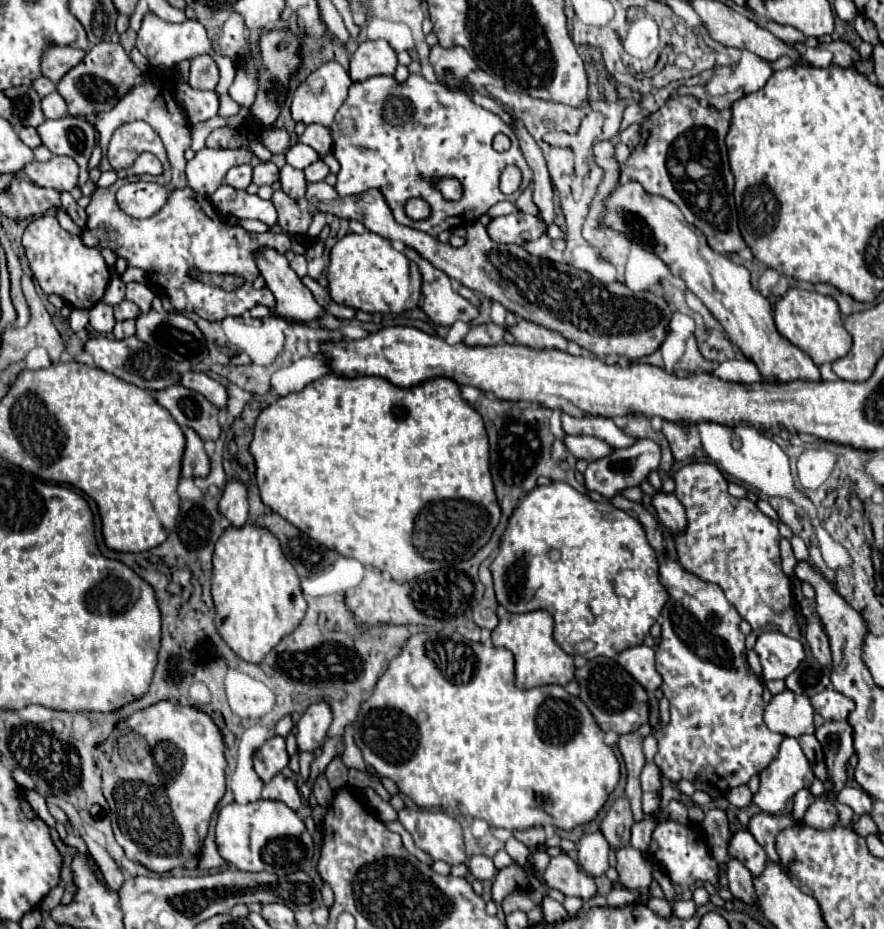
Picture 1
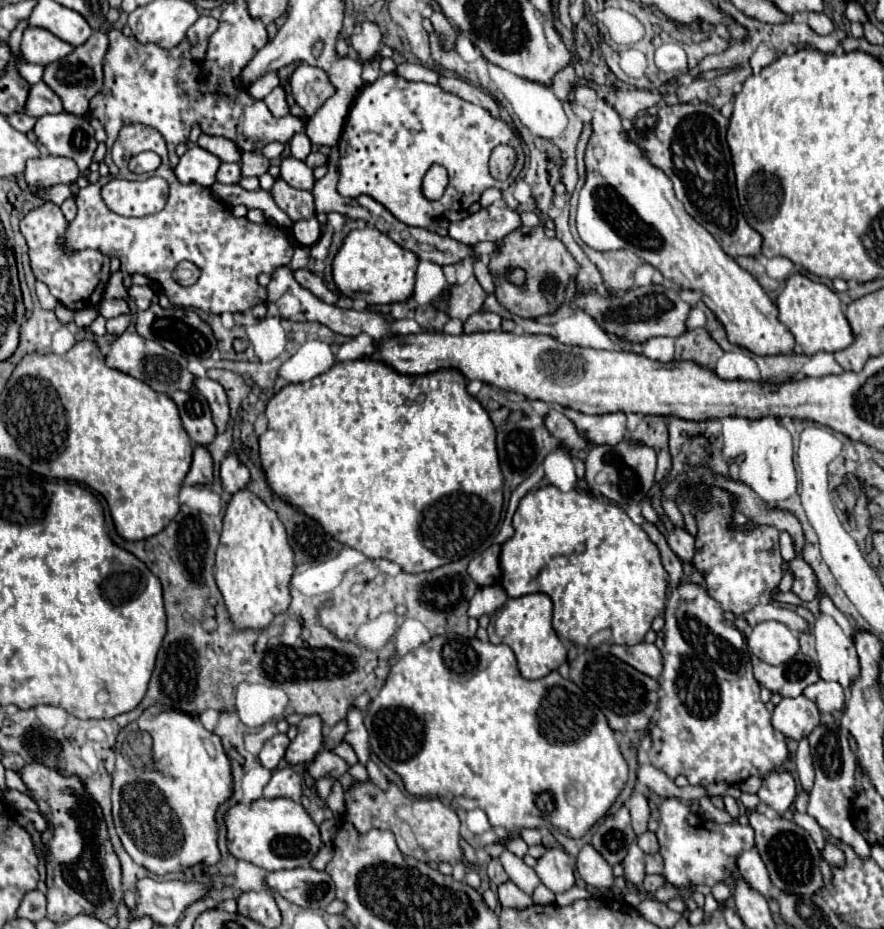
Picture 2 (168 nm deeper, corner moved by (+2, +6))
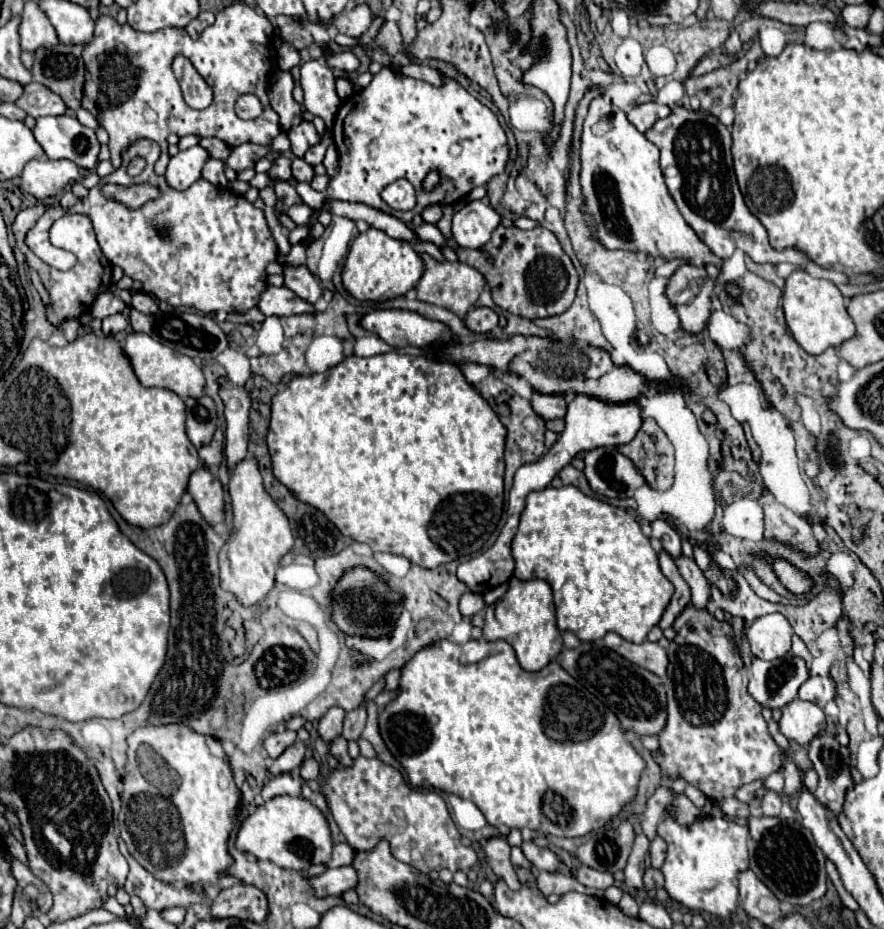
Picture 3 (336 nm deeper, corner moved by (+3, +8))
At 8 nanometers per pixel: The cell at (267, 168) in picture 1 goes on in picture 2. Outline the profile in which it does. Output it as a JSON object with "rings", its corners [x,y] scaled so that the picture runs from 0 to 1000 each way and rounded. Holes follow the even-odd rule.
{"rings":[[[279,163],[273,169],[273,188],[275,191],[293,191],[298,186],[302,186],[304,182],[304,171],[300,167],[295,167],[293,163]]]}

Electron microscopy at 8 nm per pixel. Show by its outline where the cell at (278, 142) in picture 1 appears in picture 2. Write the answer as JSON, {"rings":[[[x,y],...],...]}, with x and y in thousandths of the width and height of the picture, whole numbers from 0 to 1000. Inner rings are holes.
{"rings":[[[261,3],[252,8],[250,27],[236,40],[227,68],[216,64],[212,42],[196,53],[184,53],[175,46],[157,46],[150,38],[141,40],[135,31],[123,31],[121,40],[123,55],[117,64],[117,96],[101,109],[101,119],[117,130],[121,141],[119,175],[128,191],[135,182],[126,173],[126,158],[141,130],[144,135],[160,132],[175,137],[189,154],[193,180],[202,173],[198,158],[212,154],[218,135],[225,135],[232,145],[261,150],[273,163],[295,163],[307,152],[325,154],[343,139],[343,132],[331,124],[318,128],[309,126],[298,109],[282,102],[282,94],[275,89],[270,91],[273,76],[282,64],[286,64],[286,59],[304,44],[300,27],[293,20],[286,20],[277,5]]]}

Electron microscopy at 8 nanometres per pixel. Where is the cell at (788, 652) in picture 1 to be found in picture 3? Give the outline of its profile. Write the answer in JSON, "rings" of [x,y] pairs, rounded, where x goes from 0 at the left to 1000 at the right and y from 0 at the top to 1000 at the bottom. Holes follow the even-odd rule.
{"rings":[[[882,660],[857,664],[844,679],[851,703],[867,712],[887,707],[896,696],[896,684],[896,673]]]}

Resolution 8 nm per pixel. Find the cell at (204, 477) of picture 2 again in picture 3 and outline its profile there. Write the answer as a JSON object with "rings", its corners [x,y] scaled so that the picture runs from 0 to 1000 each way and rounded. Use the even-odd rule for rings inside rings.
{"rings":[[[226,501],[215,511],[213,531],[219,535],[229,557],[238,565],[244,565],[253,559],[253,529],[251,529],[251,522],[231,501]]]}

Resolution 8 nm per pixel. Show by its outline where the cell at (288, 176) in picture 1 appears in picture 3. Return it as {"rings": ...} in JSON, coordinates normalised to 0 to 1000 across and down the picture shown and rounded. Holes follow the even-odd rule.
{"rings":[[[333,169],[333,171],[330,171],[330,188],[333,188],[335,195],[346,195],[346,197],[351,197],[353,191],[355,191],[355,184],[353,184],[353,180],[351,180],[344,171]]]}

